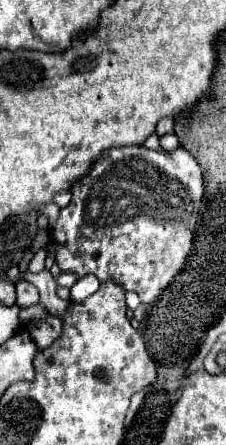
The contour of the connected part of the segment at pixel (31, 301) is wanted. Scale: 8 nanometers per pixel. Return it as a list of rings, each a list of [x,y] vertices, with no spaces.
[[[19,281],[17,283],[17,305],[21,307],[31,307],[39,303],[39,291],[27,283],[27,281]]]

